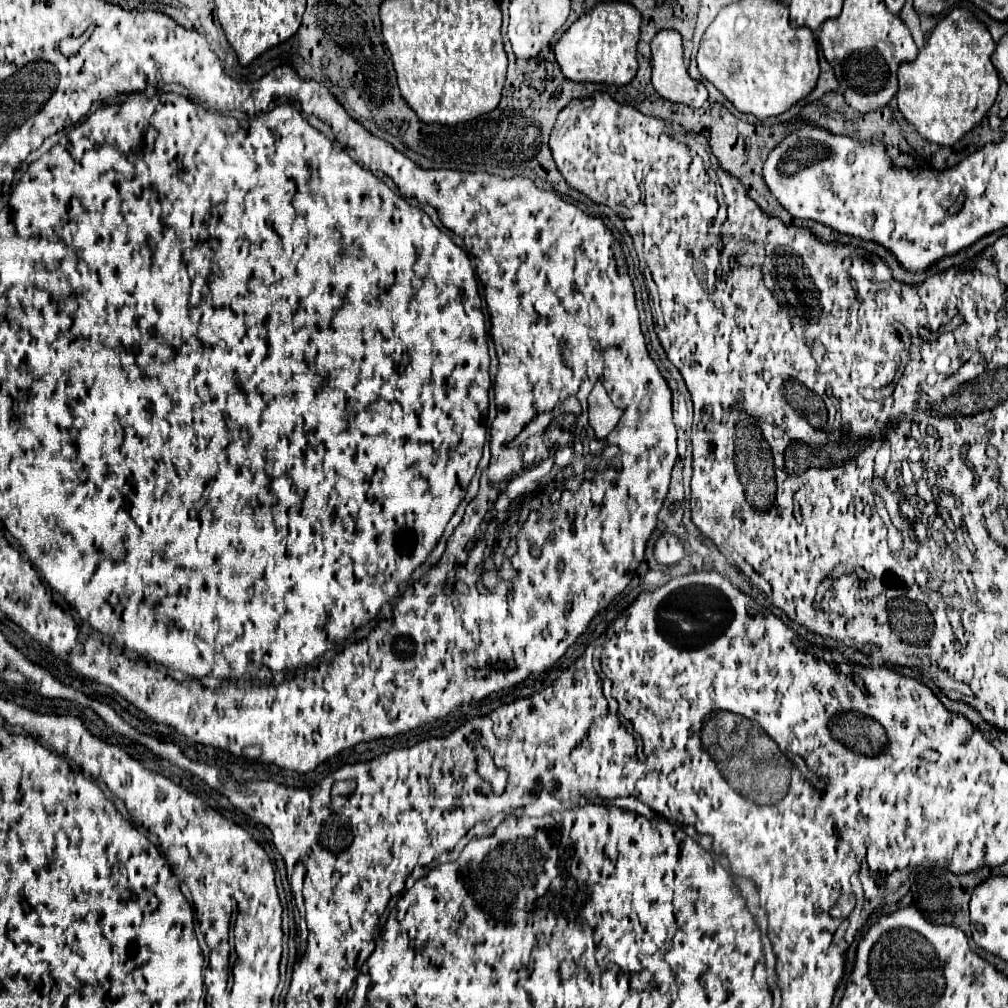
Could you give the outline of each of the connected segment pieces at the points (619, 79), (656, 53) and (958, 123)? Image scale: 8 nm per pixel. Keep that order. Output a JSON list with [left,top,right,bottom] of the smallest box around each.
[[554,2,640,84],[652,30,708,108],[896,8,1000,146]]

